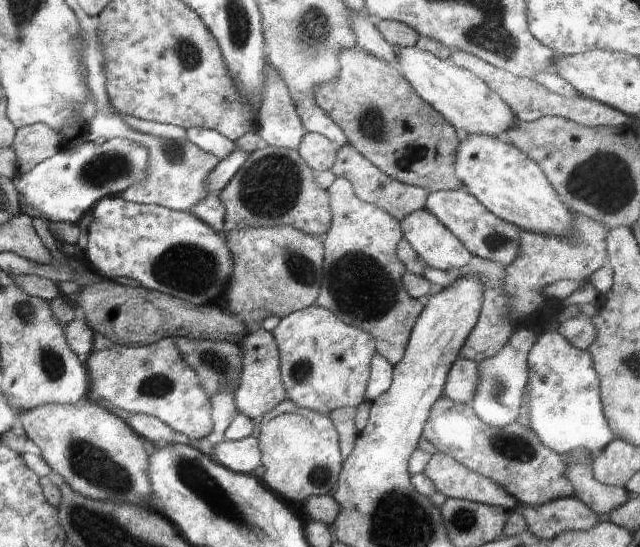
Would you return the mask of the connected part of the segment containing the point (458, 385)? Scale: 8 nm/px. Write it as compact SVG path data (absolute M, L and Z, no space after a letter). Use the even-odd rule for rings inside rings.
M459 356L449 370L444 396L453 402L472 405L478 386L478 366L473 360Z

